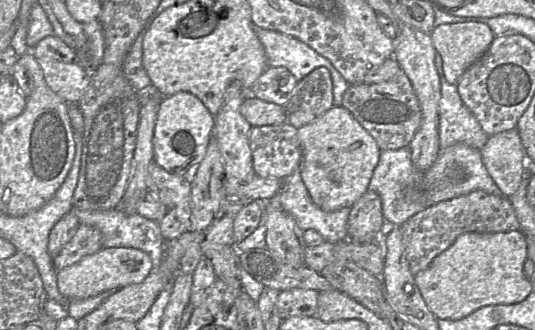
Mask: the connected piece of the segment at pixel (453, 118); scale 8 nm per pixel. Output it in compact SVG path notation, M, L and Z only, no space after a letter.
M438 53L435 56L435 67L440 79L441 90L438 104L440 148L462 143L480 151L489 136L482 130L474 115L464 105L458 93L457 85L447 82Z

